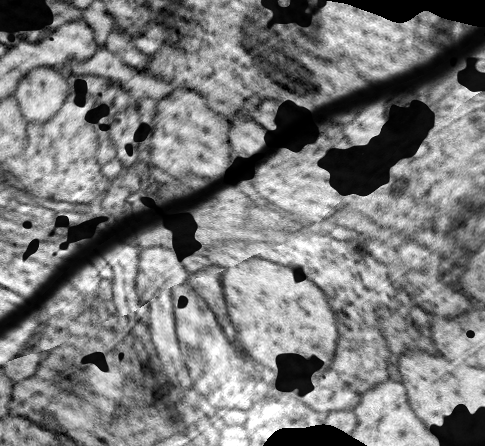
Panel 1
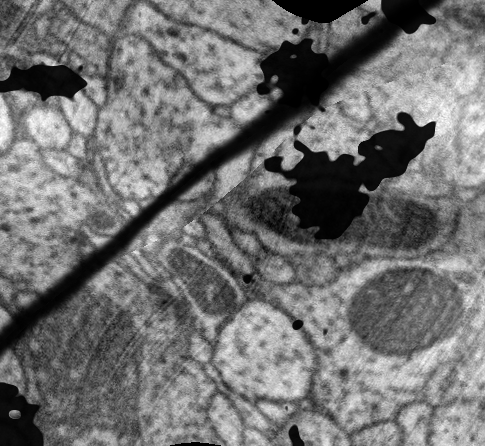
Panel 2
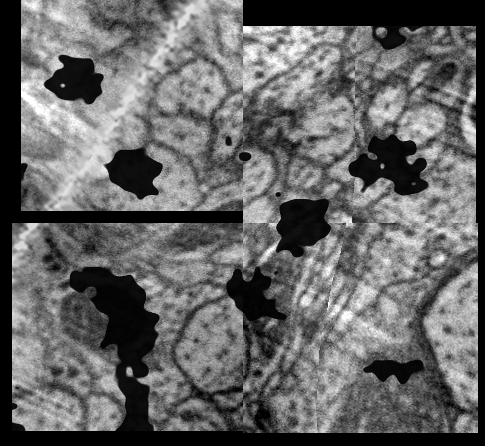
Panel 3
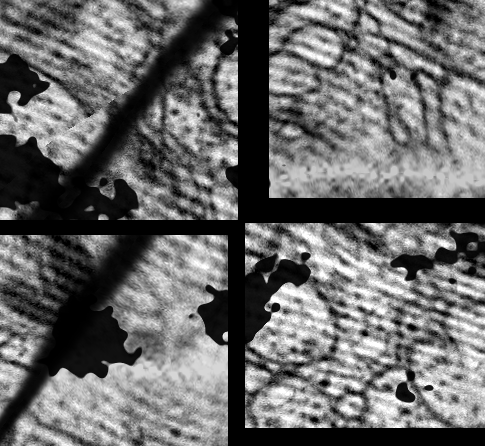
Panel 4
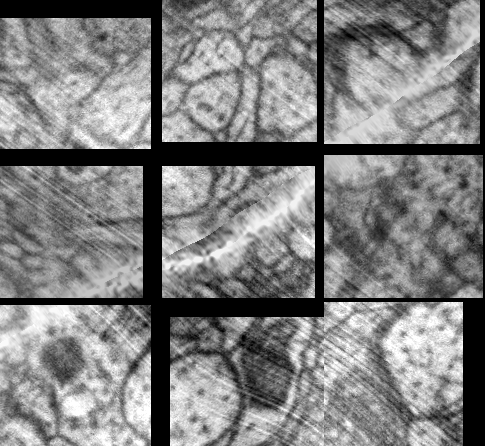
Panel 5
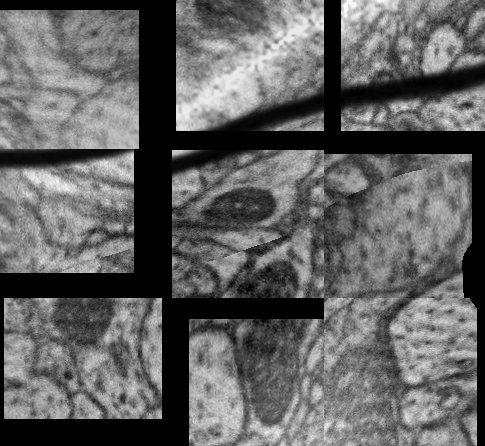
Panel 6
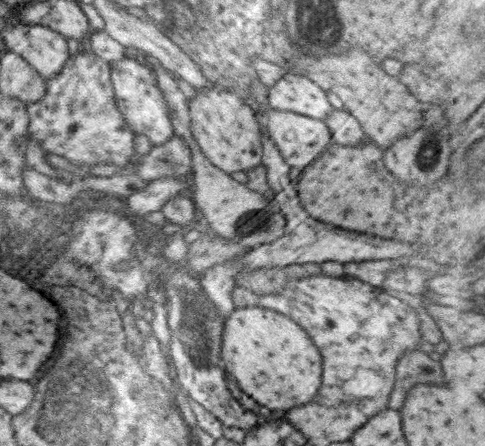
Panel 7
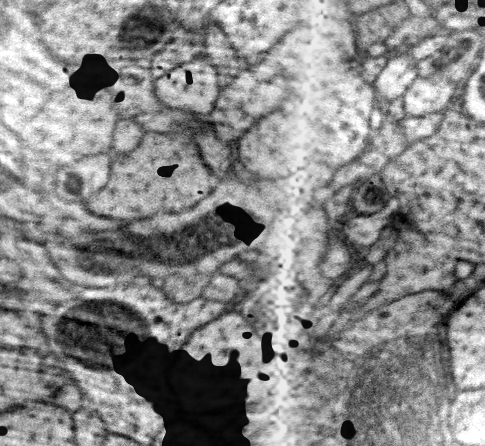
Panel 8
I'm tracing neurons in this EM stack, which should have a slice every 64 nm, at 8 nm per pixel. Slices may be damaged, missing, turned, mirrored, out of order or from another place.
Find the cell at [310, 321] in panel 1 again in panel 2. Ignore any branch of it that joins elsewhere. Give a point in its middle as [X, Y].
[262, 355]

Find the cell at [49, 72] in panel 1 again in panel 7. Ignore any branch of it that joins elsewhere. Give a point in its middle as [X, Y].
[45, 49]

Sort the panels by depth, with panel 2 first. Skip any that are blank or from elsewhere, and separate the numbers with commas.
2, 8, 3, 6, 5, 7, 4, 1

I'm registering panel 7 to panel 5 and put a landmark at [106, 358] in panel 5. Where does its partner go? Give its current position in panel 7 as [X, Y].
[337, 337]

